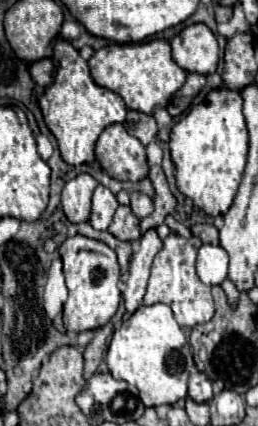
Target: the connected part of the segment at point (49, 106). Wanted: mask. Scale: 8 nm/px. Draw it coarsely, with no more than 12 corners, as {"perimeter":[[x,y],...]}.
{"perimeter":[[67,40],[39,100],[61,158],[95,160],[99,134],[125,120],[119,94],[97,86]]}

